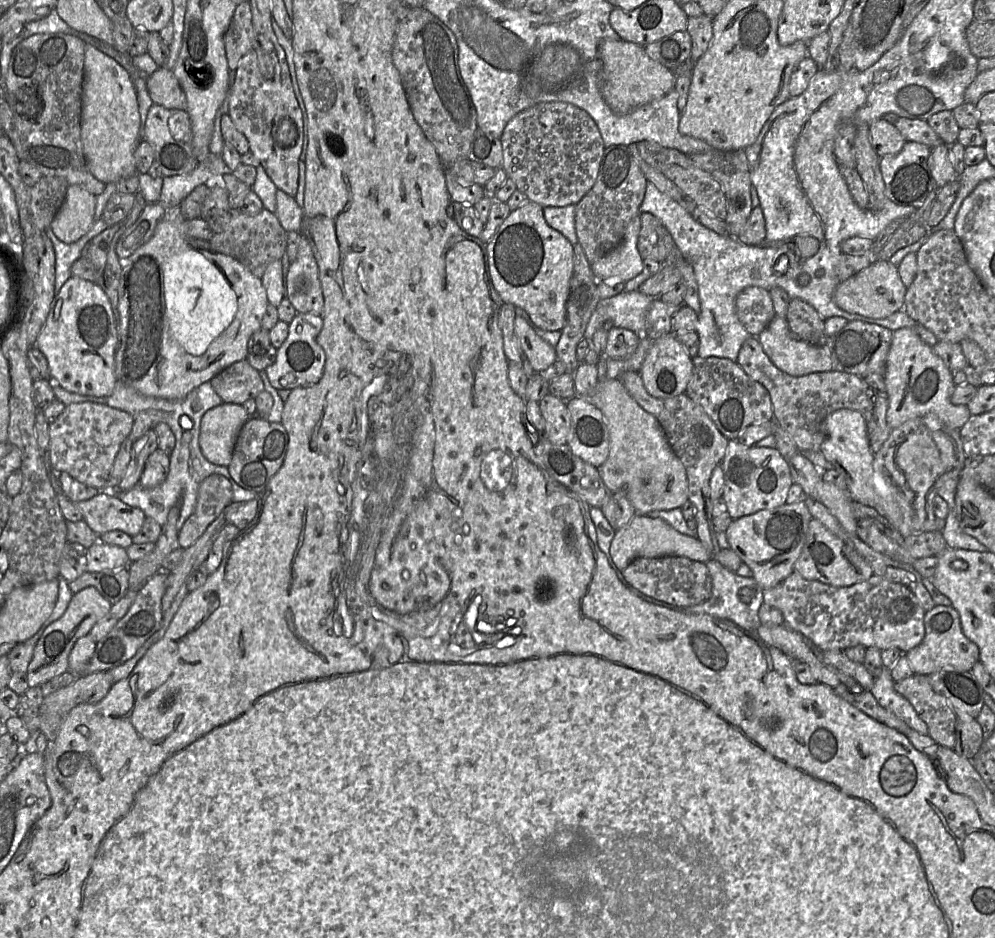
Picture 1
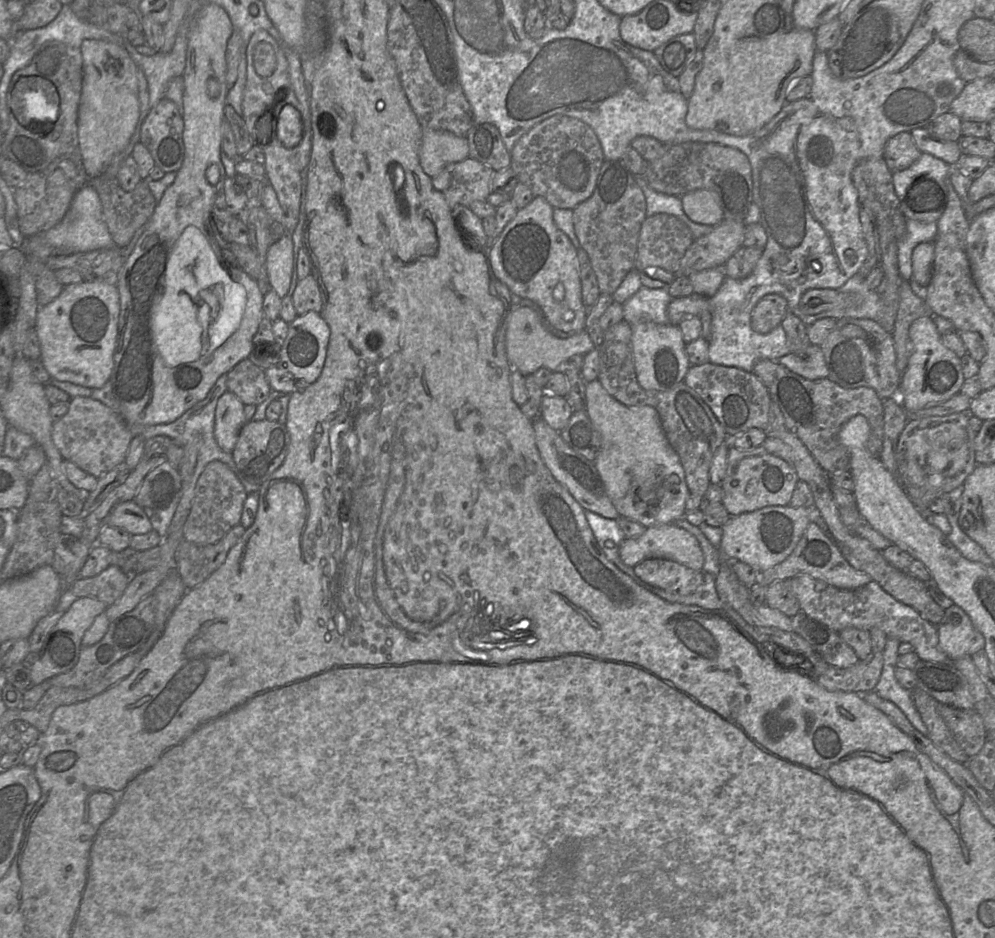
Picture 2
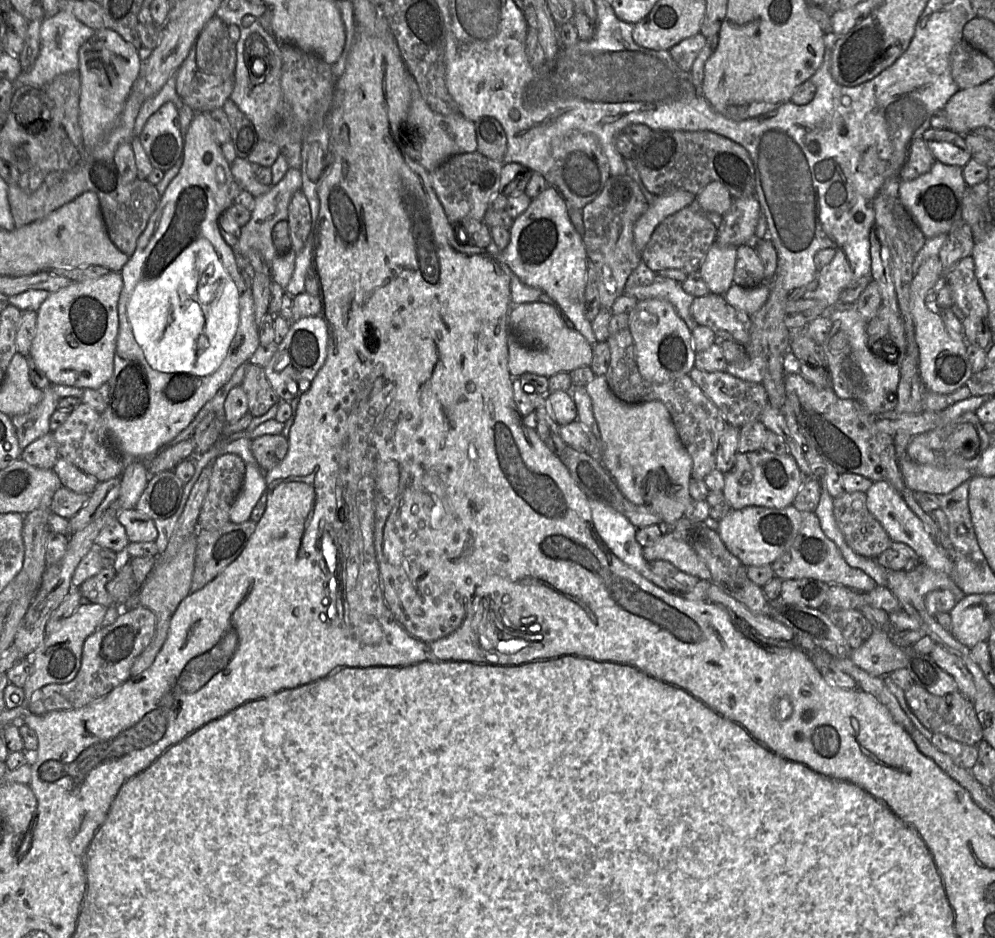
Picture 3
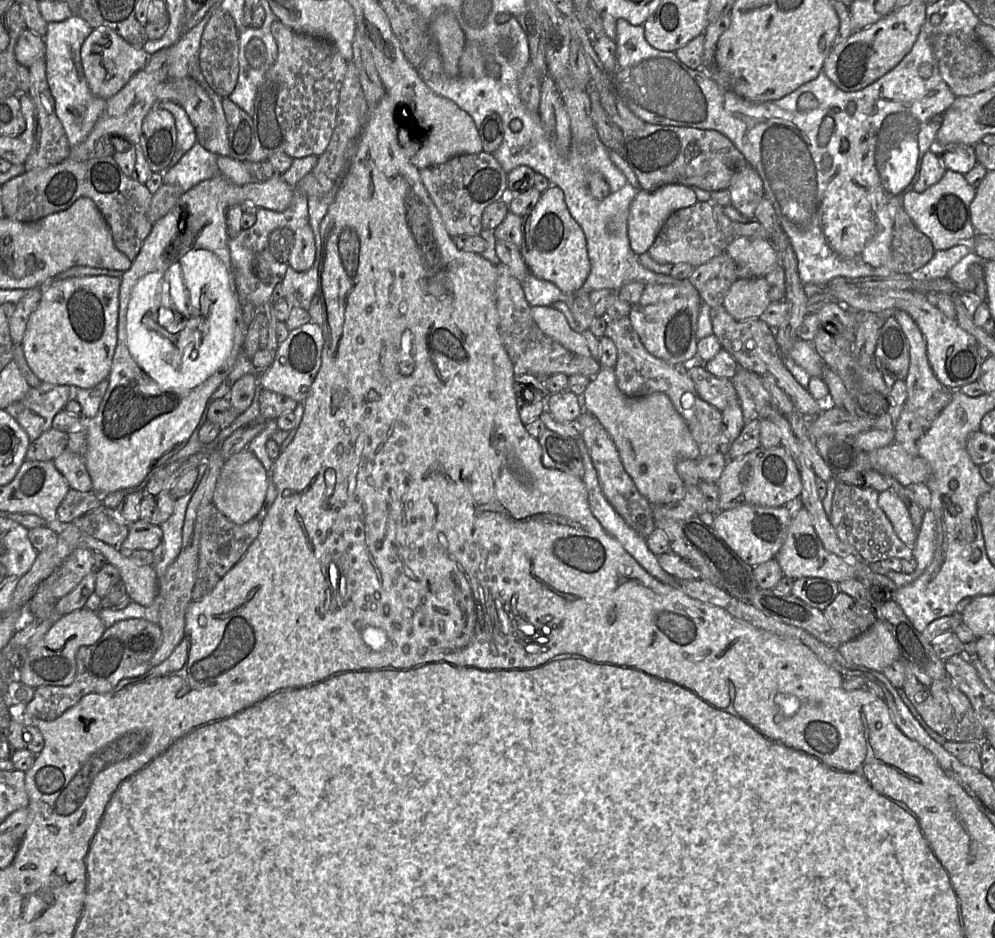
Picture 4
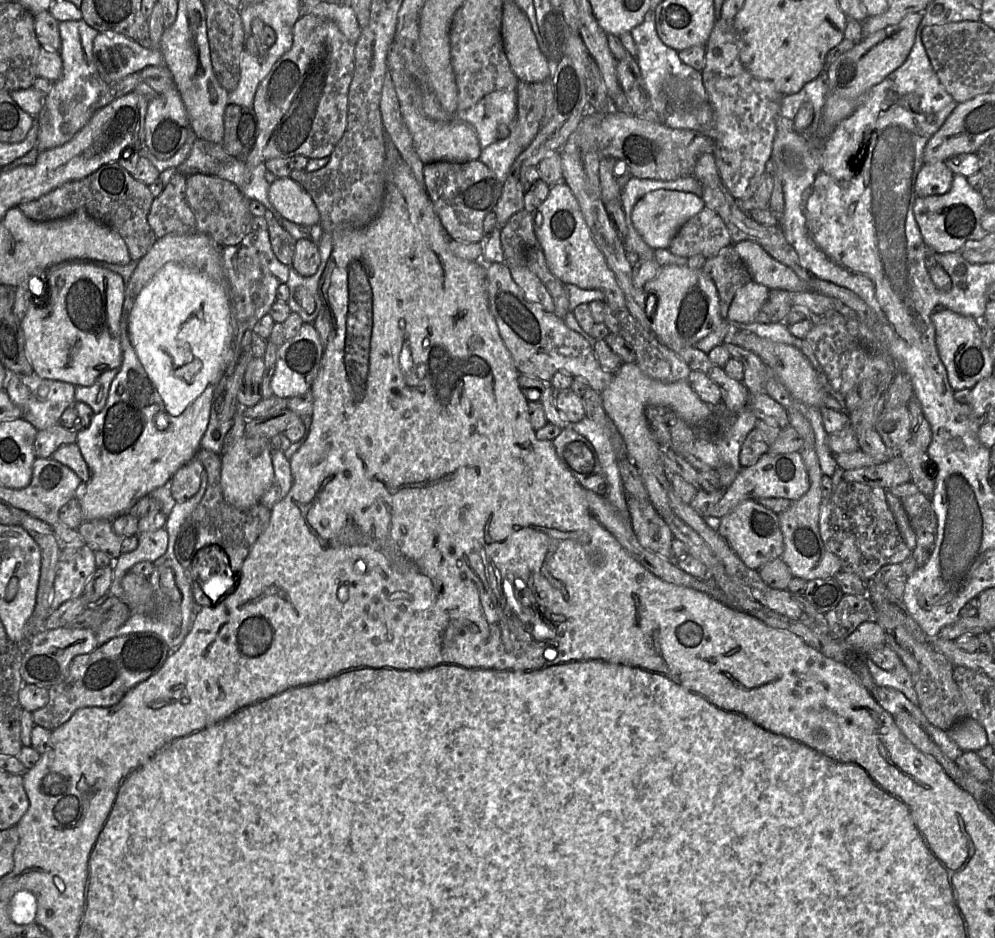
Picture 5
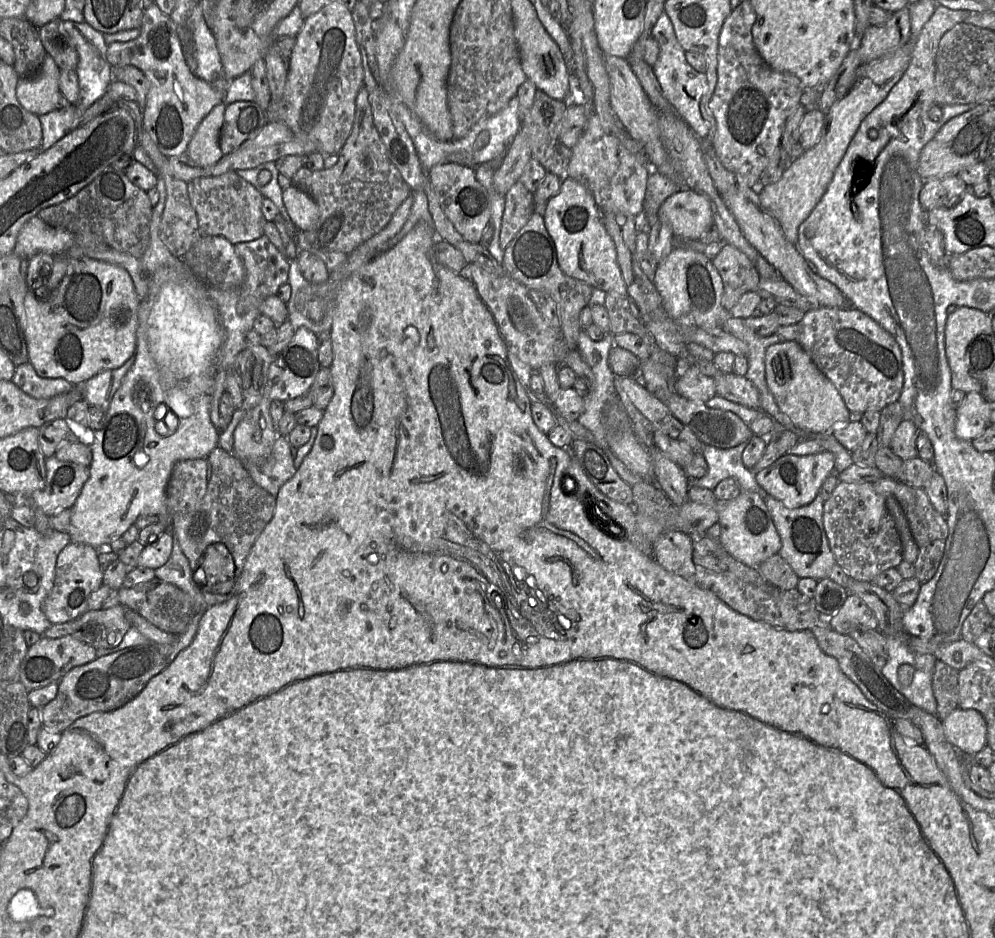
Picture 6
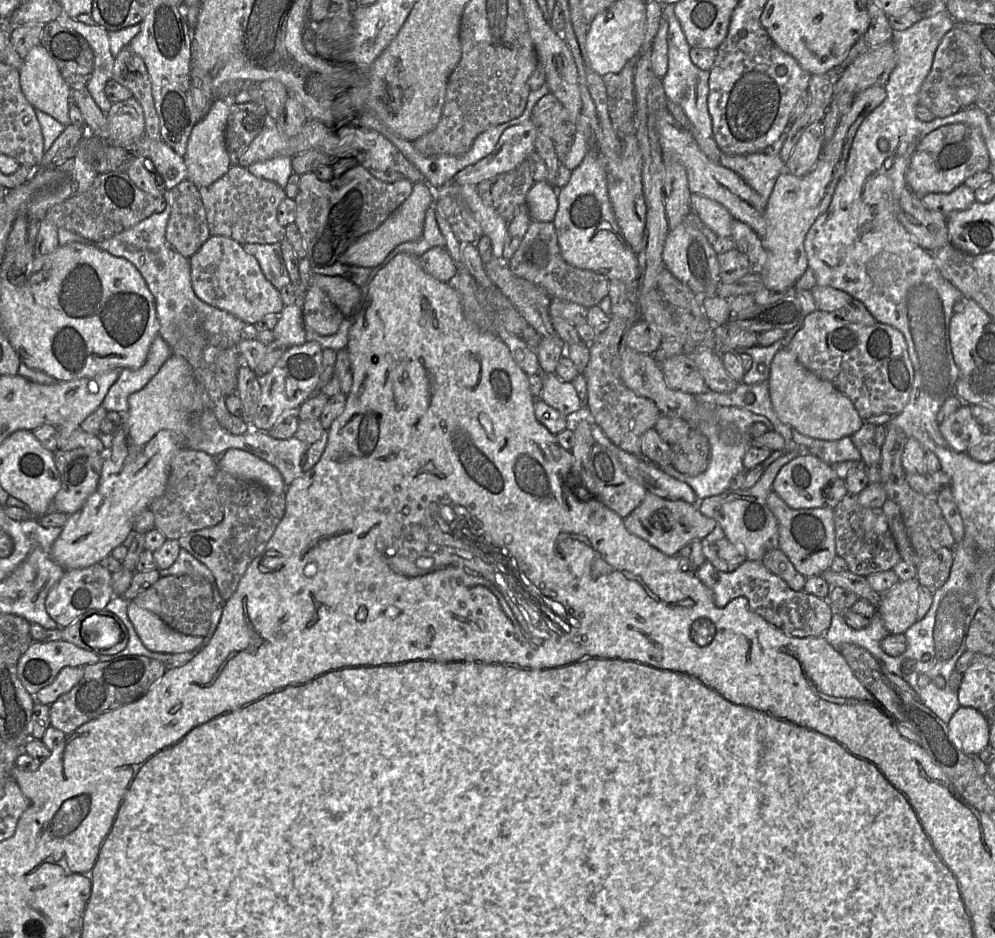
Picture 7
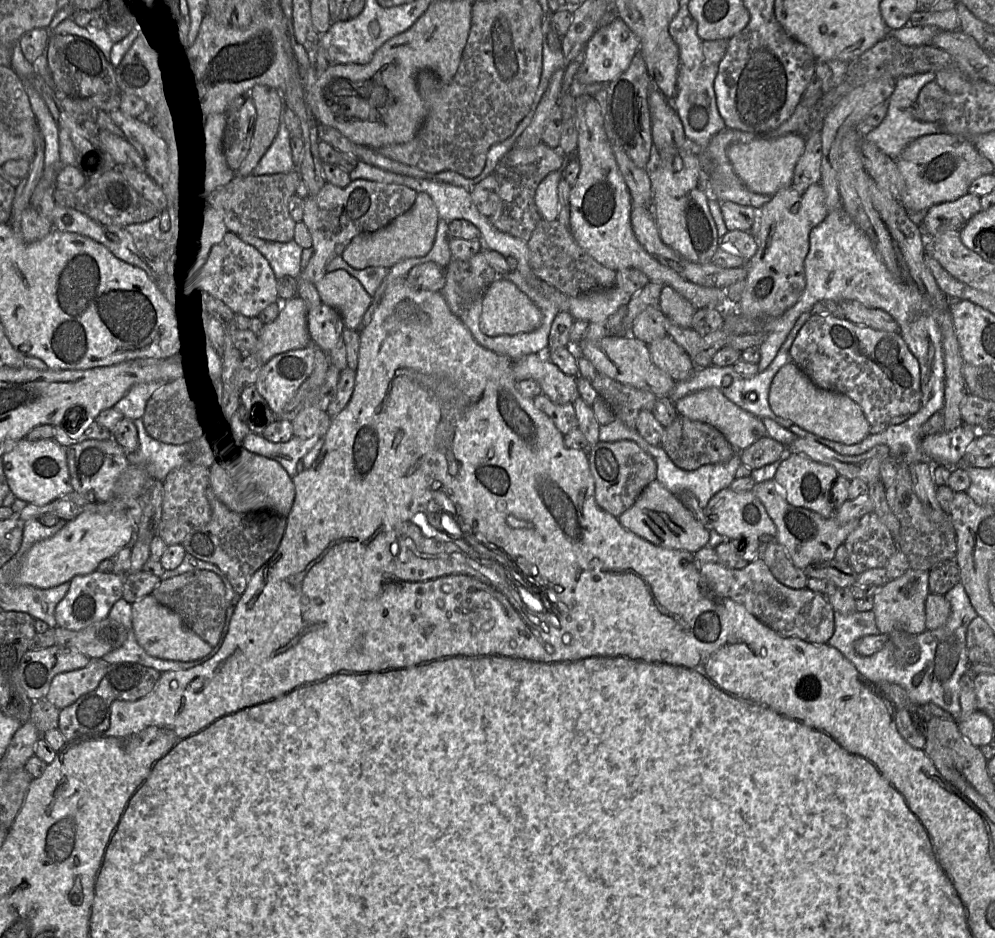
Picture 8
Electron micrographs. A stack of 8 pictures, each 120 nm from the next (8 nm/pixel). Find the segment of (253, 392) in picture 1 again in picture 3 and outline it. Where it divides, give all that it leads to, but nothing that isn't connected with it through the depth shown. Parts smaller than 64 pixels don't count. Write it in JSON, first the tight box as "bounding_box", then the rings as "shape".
{"bounding_box":[241,364,281,417],"shape":[[[249,364],[241,386],[248,398],[248,411],[253,417],[264,415],[281,401],[267,380],[264,368],[257,365]]]}

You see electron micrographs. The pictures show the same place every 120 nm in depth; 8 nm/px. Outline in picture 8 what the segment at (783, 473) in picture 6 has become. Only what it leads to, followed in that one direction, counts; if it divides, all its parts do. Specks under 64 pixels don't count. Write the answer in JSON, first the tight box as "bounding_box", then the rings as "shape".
{"bounding_box":[773,453,839,518],"shape":[[[787,453],[773,480],[789,504],[807,508],[824,518],[829,518],[835,512],[831,504],[830,493],[838,476],[839,474],[833,467],[814,461],[804,453]]]}

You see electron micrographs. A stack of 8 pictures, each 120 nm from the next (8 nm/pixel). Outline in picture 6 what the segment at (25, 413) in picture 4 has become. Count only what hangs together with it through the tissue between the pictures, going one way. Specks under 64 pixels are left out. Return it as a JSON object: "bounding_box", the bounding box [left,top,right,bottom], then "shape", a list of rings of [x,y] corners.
{"bounding_box":[11,361,75,399],"shape":[[[29,361],[16,367],[11,381],[35,399],[49,399],[67,393],[75,387],[63,378],[40,377]]]}

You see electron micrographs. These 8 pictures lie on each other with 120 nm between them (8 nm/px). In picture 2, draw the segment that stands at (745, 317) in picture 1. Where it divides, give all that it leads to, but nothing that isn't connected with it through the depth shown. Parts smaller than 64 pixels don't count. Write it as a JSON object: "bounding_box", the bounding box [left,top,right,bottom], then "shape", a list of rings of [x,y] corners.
{"bounding_box":[751,294,790,333],"shape":[[[777,294],[765,295],[756,304],[751,314],[751,326],[759,333],[768,333],[781,324],[790,311],[787,300]]]}

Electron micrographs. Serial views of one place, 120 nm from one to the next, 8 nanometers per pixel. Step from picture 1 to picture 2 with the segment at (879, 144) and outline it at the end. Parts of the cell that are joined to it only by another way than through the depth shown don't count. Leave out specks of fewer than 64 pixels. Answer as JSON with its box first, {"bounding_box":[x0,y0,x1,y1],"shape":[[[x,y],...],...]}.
{"bounding_box":[883,132,922,172],"shape":[[[901,132],[891,137],[885,147],[883,158],[892,172],[901,171],[915,163],[922,152],[916,146],[909,132]]]}

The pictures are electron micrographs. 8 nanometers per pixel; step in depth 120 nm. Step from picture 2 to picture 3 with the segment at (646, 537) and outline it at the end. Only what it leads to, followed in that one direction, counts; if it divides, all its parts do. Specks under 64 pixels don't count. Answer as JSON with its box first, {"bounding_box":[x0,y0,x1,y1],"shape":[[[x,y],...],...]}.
{"bounding_box":[643,529,711,580],"shape":[[[664,529],[662,536],[651,546],[643,548],[643,557],[647,562],[668,561],[679,570],[698,577],[699,580],[711,579],[708,567],[696,552],[687,543],[675,538],[667,529]]]}

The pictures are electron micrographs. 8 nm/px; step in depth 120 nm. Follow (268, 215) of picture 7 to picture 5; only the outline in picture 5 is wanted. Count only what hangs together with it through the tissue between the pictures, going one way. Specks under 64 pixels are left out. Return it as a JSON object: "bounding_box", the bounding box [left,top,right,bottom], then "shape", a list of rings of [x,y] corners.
{"bounding_box":[185,173,252,248],"shape":[[[201,173],[188,175],[185,198],[195,216],[196,231],[209,235],[222,248],[240,243],[252,231],[250,199],[228,180]]]}

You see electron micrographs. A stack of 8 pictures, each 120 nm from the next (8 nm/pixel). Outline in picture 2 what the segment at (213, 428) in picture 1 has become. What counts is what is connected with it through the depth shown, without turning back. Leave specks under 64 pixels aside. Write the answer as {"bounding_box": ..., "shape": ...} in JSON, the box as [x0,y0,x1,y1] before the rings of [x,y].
{"bounding_box":[214,392,247,453],"shape":[[[225,392],[218,400],[215,410],[214,436],[220,448],[232,453],[240,431],[247,422],[245,404],[232,392]]]}

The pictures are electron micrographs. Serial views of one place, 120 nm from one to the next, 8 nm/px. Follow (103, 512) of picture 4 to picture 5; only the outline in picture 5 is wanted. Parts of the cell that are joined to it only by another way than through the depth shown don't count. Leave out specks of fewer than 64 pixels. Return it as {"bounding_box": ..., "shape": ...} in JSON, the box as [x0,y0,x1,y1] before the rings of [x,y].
{"bounding_box":[78,519,138,560],"shape":[[[105,519],[83,521],[78,527],[86,545],[93,551],[103,551],[112,560],[122,554],[134,551],[138,546],[136,535],[130,537],[118,536],[112,526],[112,521]]]}

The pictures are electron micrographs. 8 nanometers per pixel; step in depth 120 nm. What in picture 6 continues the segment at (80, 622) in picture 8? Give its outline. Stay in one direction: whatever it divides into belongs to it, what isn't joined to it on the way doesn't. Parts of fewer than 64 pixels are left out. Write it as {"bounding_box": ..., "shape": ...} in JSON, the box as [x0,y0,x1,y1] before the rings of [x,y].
{"bounding_box":[42,542,103,624],"shape":[[[71,542],[58,555],[53,587],[43,602],[42,610],[52,624],[74,621],[89,611],[90,595],[102,585],[103,570],[99,565],[98,551],[89,545]]]}

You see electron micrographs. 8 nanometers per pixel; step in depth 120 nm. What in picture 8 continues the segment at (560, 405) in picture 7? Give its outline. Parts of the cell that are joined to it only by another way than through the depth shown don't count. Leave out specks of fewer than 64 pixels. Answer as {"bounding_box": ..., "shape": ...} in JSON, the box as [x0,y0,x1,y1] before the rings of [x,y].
{"bounding_box":[512,353,580,404],"shape":[[[531,353],[513,361],[512,370],[516,381],[536,381],[542,394],[553,403],[573,404],[580,397],[576,377],[564,374],[545,354]]]}

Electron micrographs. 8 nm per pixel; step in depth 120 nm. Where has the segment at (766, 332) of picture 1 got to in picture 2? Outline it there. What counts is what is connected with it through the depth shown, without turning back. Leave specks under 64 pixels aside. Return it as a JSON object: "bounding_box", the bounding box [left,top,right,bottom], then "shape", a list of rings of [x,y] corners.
{"bounding_box":[777,344,829,379],"shape":[[[811,344],[803,352],[805,355],[790,352],[777,362],[805,379],[828,378],[829,369],[821,346]]]}

